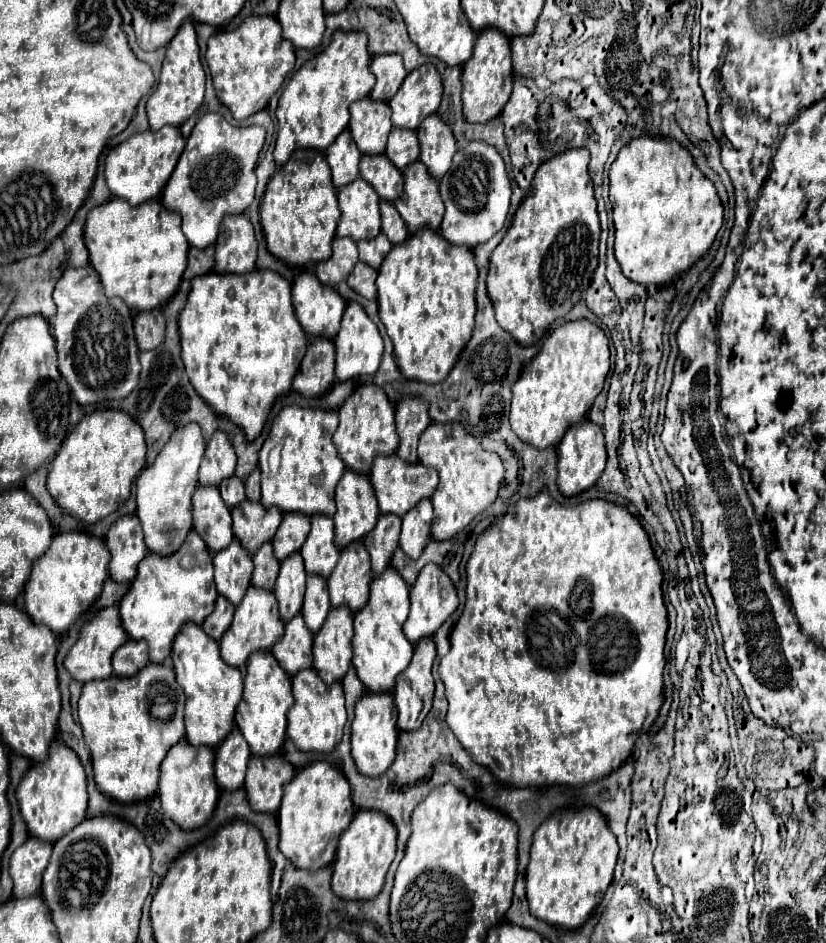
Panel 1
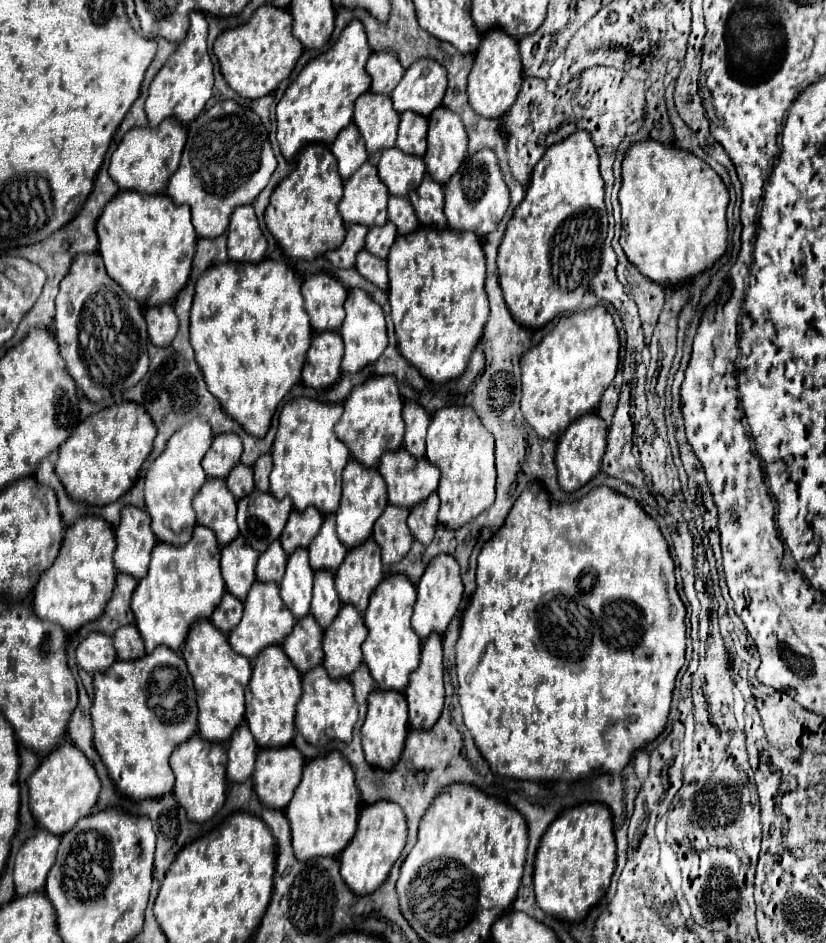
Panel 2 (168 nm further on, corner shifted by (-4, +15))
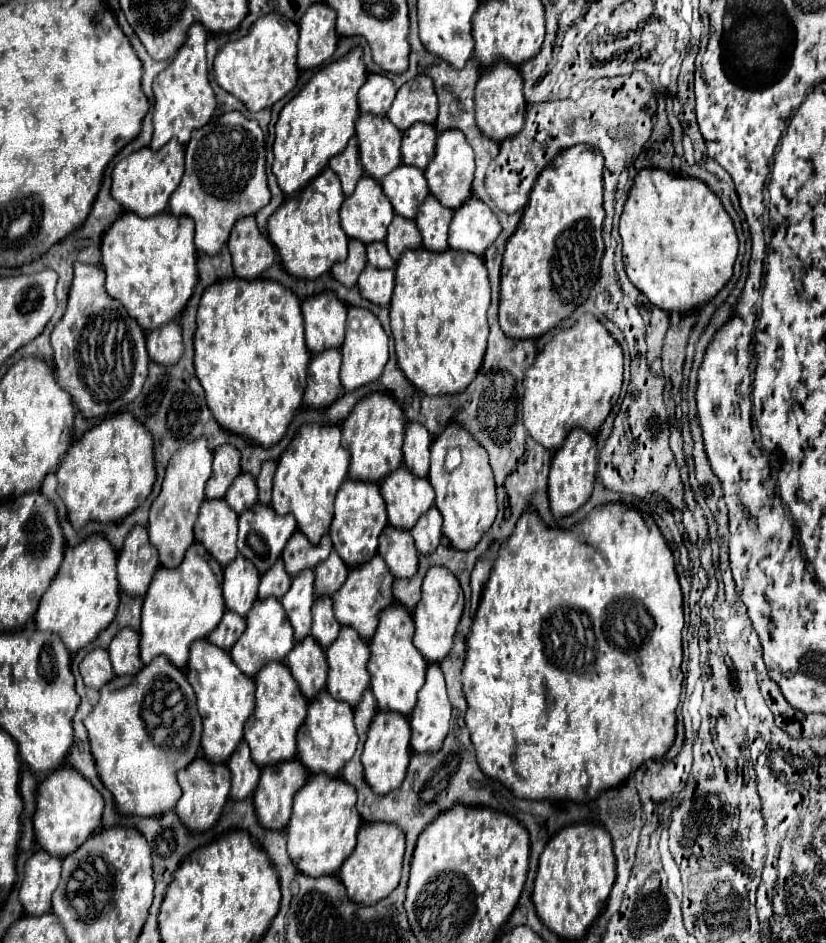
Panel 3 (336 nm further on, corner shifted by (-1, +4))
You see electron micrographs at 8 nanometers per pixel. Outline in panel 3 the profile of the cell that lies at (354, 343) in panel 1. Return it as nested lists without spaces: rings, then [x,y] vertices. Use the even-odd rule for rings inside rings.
[[[349,307],[347,313],[347,337],[345,343],[341,347],[343,353],[343,367],[341,367],[341,383],[345,387],[345,391],[355,391],[367,383],[373,383],[375,379],[381,377],[383,367],[389,359],[389,351],[387,351],[387,335],[379,323],[379,319],[367,311],[367,309],[359,309],[359,307]]]

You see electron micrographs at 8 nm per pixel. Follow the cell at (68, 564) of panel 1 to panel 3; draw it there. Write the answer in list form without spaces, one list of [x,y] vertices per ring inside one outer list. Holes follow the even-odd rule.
[[[91,535],[83,543],[67,547],[59,573],[37,609],[37,629],[57,633],[71,653],[77,653],[81,647],[95,641],[97,635],[111,625],[119,607],[119,581],[115,563],[117,551],[103,535]]]

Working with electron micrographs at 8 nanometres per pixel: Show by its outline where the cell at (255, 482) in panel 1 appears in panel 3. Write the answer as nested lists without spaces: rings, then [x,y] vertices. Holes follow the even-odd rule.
[[[265,461],[261,473],[257,477],[259,487],[259,503],[271,503],[271,487],[273,487],[273,471],[277,471],[277,461]]]

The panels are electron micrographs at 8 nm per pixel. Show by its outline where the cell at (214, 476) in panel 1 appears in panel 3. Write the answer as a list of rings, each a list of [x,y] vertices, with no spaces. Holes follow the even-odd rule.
[[[233,445],[219,447],[213,451],[213,475],[205,487],[205,499],[223,499],[233,479],[241,473],[239,467],[241,453]]]

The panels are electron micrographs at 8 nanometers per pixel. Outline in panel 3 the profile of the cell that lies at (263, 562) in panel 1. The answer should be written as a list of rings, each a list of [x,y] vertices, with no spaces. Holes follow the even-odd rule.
[[[279,559],[267,573],[261,575],[261,587],[259,587],[259,597],[283,597],[291,587],[291,577],[287,575],[283,561]]]

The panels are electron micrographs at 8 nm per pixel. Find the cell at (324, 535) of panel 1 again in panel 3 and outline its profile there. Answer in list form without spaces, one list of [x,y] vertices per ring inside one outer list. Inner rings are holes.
[[[331,551],[329,559],[315,567],[315,595],[333,595],[347,579],[349,567],[339,559],[335,551]]]

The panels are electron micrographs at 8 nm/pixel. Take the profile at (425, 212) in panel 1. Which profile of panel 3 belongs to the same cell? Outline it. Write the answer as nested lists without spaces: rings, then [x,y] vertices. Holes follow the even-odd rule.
[[[433,195],[425,199],[425,203],[419,207],[419,213],[415,217],[415,223],[423,235],[423,245],[429,251],[447,251],[447,231],[449,223],[453,219],[453,211],[443,207]]]

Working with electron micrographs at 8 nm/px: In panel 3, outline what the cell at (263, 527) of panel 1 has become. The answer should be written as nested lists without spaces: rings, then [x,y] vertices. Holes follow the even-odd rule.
[[[255,503],[249,511],[243,511],[239,515],[239,539],[237,539],[239,555],[245,555],[245,559],[249,559],[261,573],[265,573],[281,557],[285,543],[295,531],[297,531],[297,521],[293,519],[293,515],[289,513],[279,515],[273,511],[271,505]]]

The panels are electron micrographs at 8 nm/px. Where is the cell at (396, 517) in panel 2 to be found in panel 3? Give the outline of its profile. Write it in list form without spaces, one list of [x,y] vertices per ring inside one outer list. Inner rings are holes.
[[[387,525],[385,531],[379,537],[379,555],[387,561],[389,571],[395,577],[413,577],[417,573],[417,569],[419,569],[419,553],[415,549],[415,543],[413,543],[411,533],[405,531],[405,529],[397,529],[397,527]]]

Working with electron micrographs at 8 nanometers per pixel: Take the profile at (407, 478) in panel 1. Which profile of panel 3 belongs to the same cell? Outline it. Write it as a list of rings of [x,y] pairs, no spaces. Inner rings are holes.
[[[399,467],[383,479],[381,495],[387,503],[389,525],[401,529],[411,529],[435,501],[431,483],[415,477],[405,467]]]

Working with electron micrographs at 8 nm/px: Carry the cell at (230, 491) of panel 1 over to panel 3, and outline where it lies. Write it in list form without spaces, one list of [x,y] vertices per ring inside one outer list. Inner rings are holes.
[[[241,473],[233,481],[233,485],[229,487],[229,491],[225,495],[225,501],[227,501],[227,505],[235,513],[241,513],[241,511],[253,507],[257,503],[257,485],[255,485],[255,479],[249,473]]]

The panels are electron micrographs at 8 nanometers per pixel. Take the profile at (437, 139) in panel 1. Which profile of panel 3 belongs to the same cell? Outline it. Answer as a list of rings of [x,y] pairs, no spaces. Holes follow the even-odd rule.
[[[443,131],[443,133],[439,133],[435,159],[425,169],[425,177],[429,181],[431,195],[435,195],[445,207],[455,211],[455,207],[461,207],[461,203],[465,203],[465,199],[471,197],[473,171],[475,171],[473,149],[467,143],[465,135],[461,135],[461,131]]]

